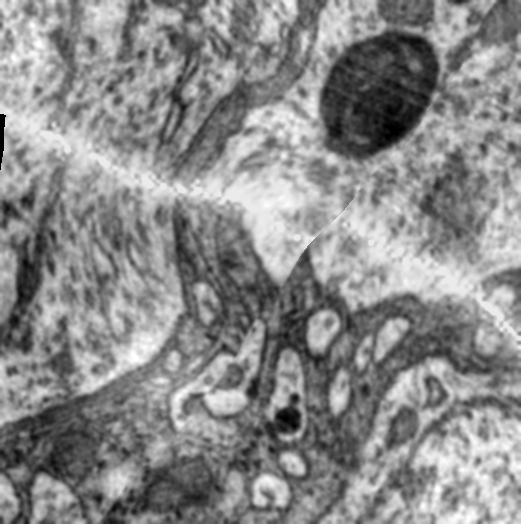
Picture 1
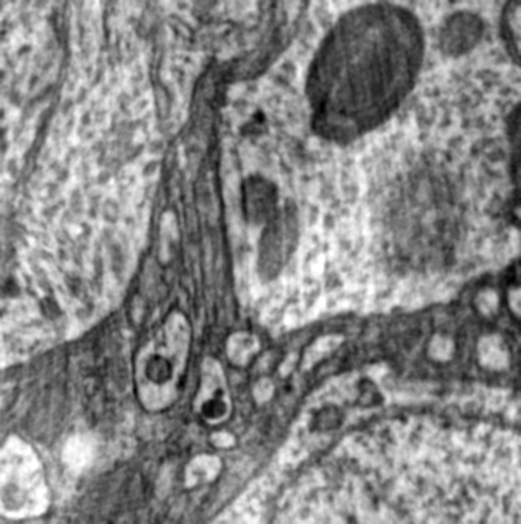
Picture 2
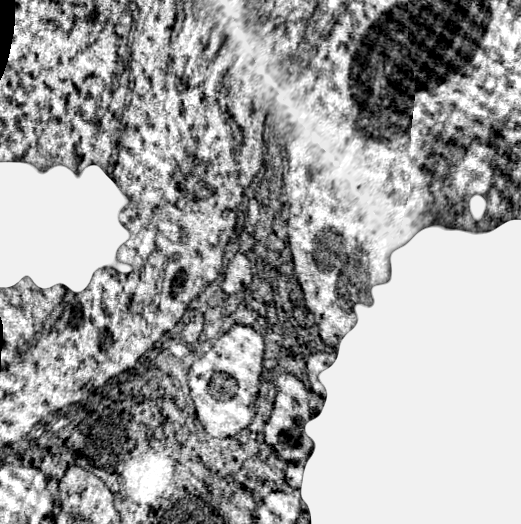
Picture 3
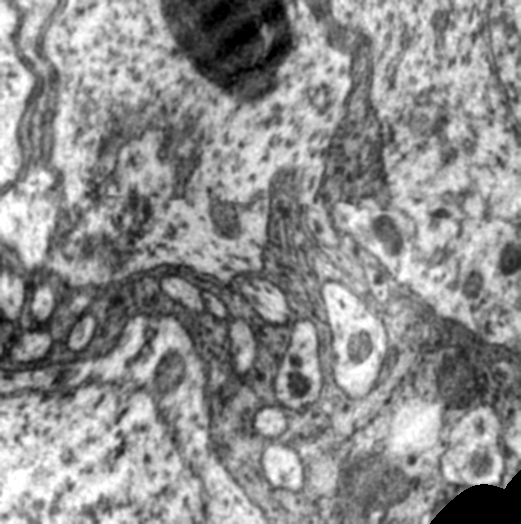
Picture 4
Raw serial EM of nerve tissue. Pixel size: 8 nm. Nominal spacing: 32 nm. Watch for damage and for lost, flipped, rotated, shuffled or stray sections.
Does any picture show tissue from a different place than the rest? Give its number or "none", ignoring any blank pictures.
none

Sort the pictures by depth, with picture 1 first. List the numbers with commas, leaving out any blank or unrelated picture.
1, 2, 3, 4

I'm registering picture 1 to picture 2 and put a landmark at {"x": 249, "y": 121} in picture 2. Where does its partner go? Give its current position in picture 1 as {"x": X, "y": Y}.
{"x": 256, "y": 151}

